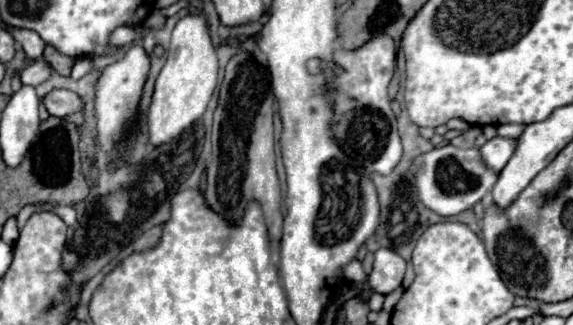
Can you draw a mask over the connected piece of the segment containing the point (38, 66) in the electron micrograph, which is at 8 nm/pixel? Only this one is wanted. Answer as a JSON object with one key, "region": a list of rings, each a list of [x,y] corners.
{"region":[[[42,57],[20,71],[20,79],[22,79],[24,85],[34,85],[36,87],[36,85],[44,83],[48,77],[50,77],[50,65]]]}

